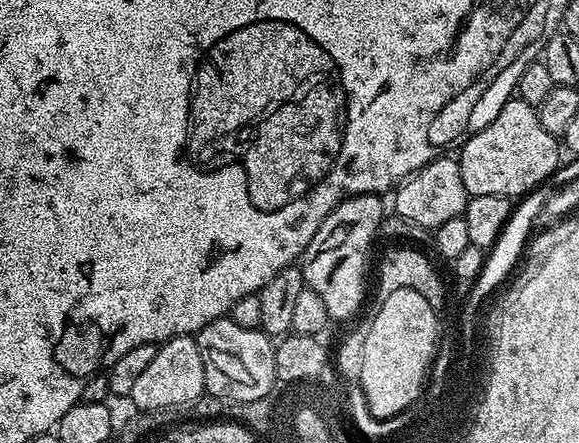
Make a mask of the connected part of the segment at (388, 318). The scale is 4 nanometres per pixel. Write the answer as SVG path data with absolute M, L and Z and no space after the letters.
M400 288L387 294L382 314L378 315L369 339L360 342L365 363L365 396L374 417L396 418L413 404L411 398L418 392L422 372L436 358L434 345L438 342L438 318L434 314L437 314L436 307L428 304L428 300L412 288Z

